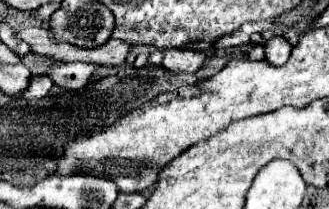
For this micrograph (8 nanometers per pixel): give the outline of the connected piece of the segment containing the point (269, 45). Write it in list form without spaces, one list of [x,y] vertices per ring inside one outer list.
[[[280,35],[268,39],[266,45],[264,45],[266,59],[272,65],[284,65],[288,61],[288,57],[290,57],[290,49],[292,49],[292,45],[286,39],[280,39]]]

